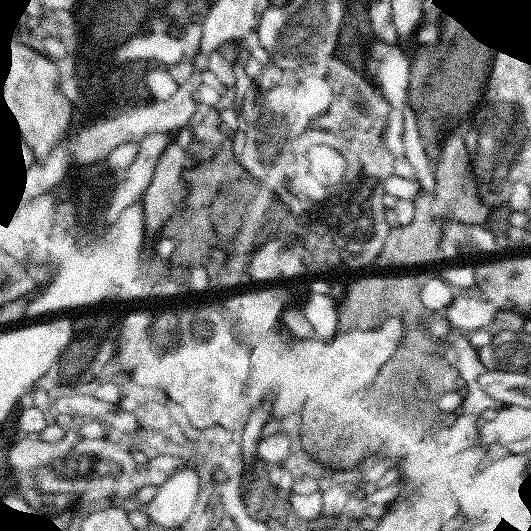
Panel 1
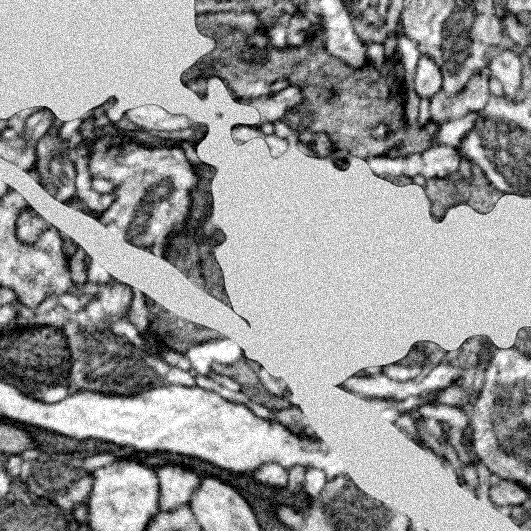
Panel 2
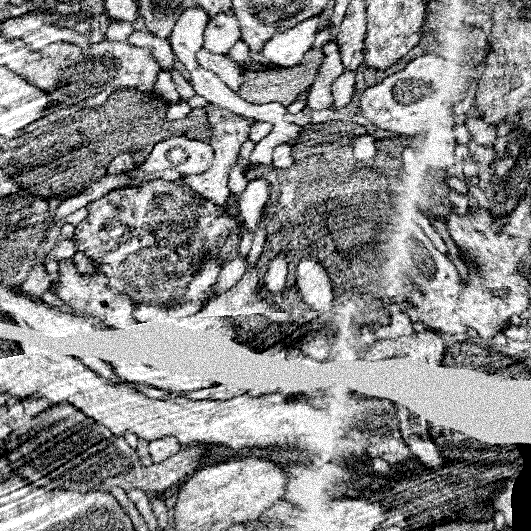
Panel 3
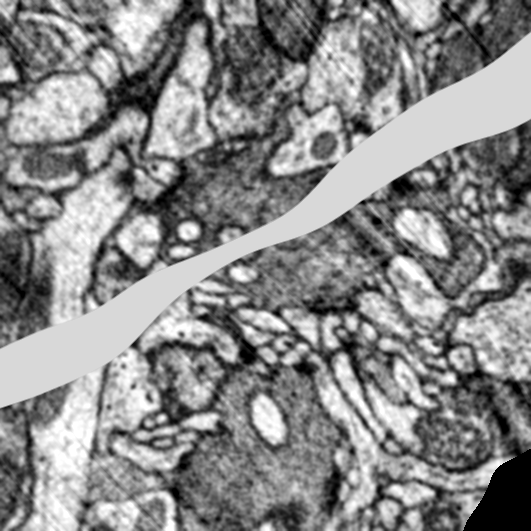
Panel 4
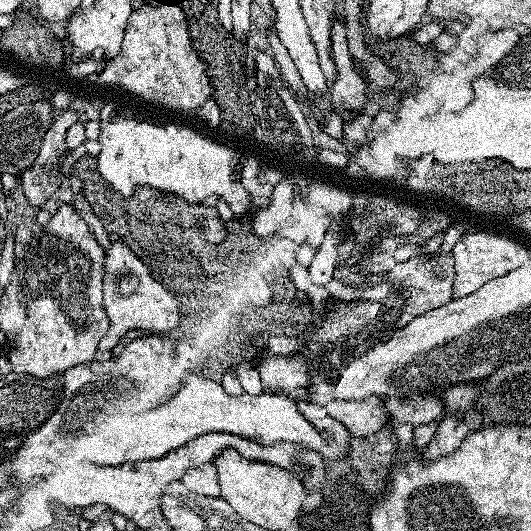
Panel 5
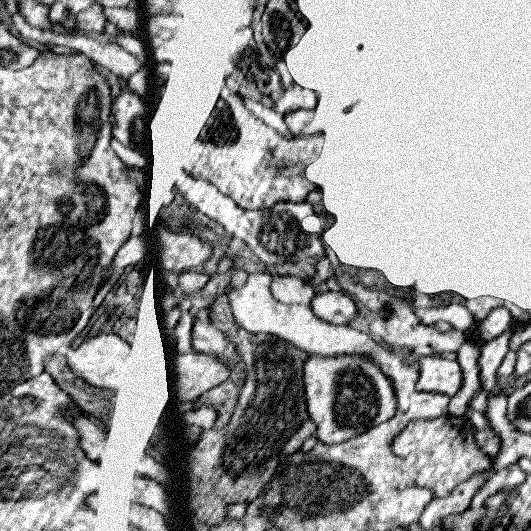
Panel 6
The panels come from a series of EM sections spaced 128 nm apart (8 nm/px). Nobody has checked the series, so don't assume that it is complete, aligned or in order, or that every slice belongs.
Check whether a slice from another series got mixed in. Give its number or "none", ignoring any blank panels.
6

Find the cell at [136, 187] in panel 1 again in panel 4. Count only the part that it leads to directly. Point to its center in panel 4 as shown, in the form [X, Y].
[45, 205]

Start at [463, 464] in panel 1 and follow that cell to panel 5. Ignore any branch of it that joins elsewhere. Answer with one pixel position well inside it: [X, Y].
[103, 25]

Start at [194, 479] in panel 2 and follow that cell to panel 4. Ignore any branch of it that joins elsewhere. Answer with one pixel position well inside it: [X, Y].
[103, 67]

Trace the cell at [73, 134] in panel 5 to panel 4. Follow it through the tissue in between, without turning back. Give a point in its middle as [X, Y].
[468, 199]

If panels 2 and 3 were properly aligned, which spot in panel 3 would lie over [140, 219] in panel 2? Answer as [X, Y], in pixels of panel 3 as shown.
[425, 268]

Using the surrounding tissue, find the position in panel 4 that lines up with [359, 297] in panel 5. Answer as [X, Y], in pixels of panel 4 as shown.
[182, 322]

